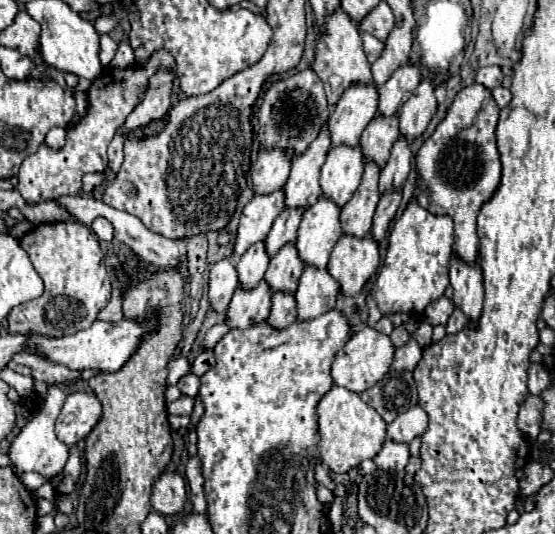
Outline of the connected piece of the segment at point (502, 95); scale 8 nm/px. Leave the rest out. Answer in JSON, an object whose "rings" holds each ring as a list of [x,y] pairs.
{"rings":[[[496,87],[496,89],[492,91],[492,95],[494,95],[494,99],[496,99],[496,103],[498,103],[500,109],[504,109],[504,107],[510,103],[510,99],[512,99],[510,89],[506,89],[506,87]]]}

